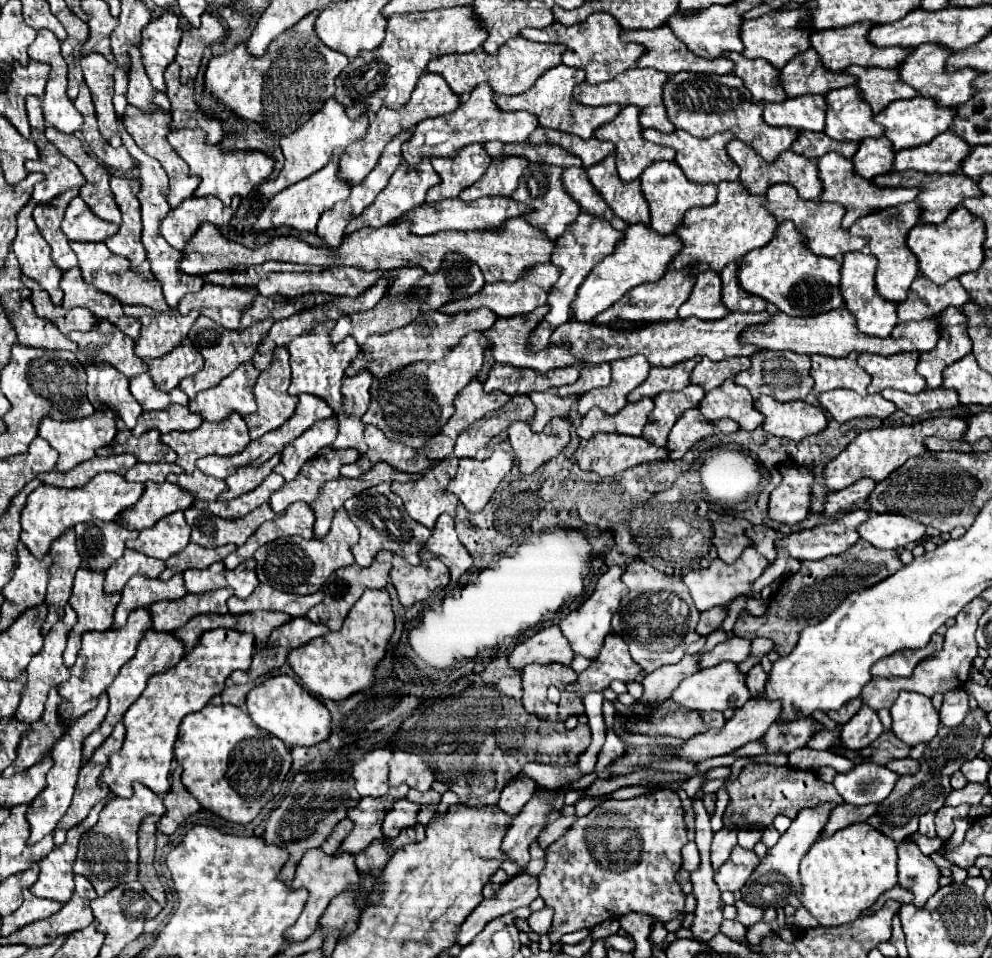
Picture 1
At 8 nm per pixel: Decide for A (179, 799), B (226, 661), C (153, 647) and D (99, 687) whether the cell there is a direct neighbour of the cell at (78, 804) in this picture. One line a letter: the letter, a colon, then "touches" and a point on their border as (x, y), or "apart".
A: apart
B: touches (110, 756)
C: touches (100, 744)
D: apart

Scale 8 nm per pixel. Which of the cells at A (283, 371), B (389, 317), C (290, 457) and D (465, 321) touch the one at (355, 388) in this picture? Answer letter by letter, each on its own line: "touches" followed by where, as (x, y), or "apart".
A: apart
B: apart
C: touches (337, 431)
D: touches (360, 372)

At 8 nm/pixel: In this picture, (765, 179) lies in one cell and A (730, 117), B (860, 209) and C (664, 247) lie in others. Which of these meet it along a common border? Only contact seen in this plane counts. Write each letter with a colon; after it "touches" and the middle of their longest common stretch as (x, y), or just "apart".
A: touches (757, 153)
B: touches (819, 179)
C: apart

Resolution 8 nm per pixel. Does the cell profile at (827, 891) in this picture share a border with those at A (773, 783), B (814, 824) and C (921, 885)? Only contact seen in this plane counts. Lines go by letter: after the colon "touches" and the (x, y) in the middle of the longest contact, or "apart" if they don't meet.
A: apart
B: touches (799, 867)
C: touches (896, 864)

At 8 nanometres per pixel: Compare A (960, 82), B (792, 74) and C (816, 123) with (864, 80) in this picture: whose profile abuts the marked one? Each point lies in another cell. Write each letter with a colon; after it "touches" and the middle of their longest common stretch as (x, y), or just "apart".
A: touches (905, 83)
B: touches (851, 75)
C: apart

